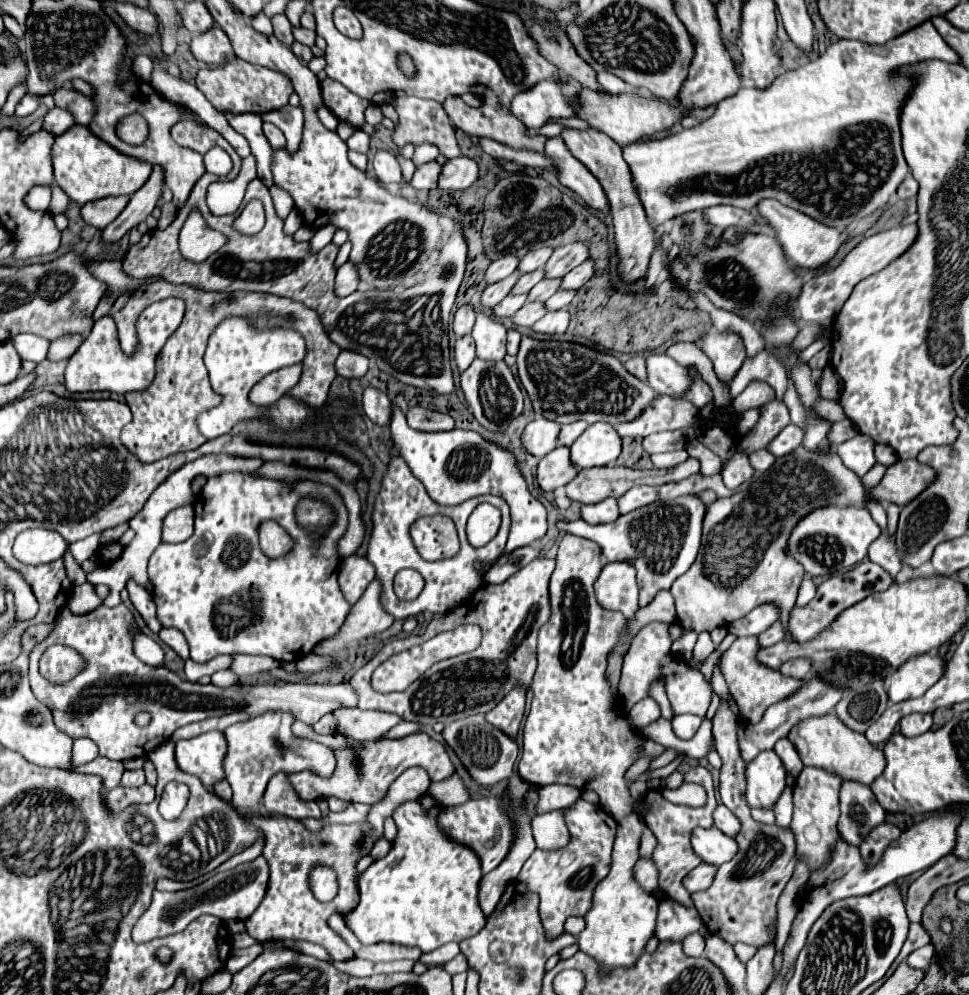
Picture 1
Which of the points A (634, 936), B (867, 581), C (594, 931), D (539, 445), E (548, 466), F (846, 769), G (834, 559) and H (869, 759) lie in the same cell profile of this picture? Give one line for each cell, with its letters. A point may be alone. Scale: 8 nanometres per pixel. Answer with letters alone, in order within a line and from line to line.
A C
B
D
E
F H
G

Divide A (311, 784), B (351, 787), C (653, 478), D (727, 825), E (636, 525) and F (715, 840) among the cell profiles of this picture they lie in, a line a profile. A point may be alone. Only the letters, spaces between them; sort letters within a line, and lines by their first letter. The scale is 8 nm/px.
A B
C
D
E
F

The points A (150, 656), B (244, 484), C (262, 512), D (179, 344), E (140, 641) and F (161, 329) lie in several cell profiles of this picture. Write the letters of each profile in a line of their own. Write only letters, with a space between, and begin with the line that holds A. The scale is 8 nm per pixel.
A E
B C
D
F

